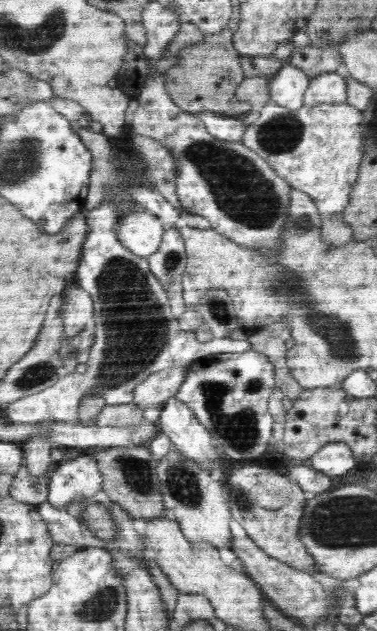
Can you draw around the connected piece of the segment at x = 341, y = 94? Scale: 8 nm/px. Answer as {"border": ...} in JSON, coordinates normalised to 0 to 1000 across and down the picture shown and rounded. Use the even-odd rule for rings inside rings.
{"border":[[[889,114],[830,122],[806,146],[806,166],[825,171],[857,163],[920,163],[918,124]]]}

